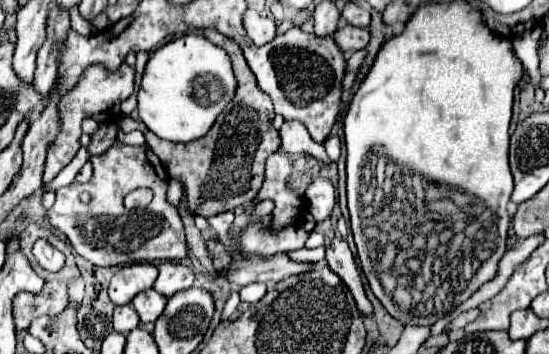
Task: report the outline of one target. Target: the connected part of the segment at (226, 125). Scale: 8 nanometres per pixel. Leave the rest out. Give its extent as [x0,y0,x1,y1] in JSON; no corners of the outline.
[117,30,281,218]

